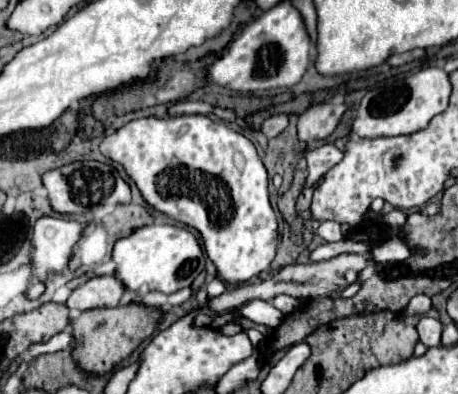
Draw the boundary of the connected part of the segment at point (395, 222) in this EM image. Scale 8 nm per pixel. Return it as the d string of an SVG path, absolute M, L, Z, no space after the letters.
M393 209L391 212L384 215L384 221L390 226L400 227L404 225L408 215L400 211L399 209Z

